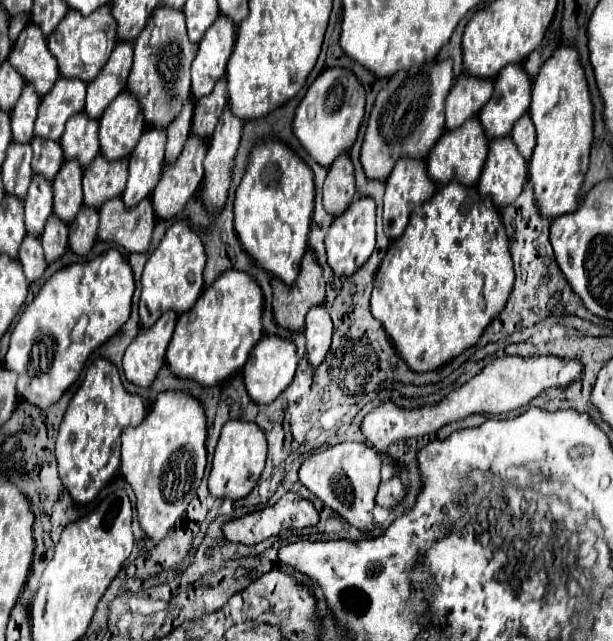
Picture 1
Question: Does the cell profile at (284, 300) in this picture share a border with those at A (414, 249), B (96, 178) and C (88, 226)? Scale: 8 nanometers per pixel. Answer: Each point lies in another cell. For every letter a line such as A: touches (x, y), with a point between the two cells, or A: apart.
A: apart
B: apart
C: apart

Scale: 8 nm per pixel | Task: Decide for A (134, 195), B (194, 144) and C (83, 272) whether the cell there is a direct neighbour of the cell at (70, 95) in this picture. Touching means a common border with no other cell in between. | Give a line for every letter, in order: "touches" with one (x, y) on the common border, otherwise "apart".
A: apart
B: apart
C: apart

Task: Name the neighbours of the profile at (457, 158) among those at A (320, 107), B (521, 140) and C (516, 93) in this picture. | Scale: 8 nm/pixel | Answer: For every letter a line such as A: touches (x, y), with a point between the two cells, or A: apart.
A: apart
B: apart
C: touches (483, 129)

